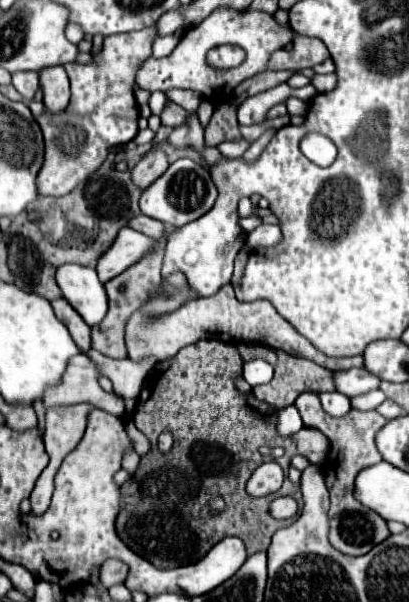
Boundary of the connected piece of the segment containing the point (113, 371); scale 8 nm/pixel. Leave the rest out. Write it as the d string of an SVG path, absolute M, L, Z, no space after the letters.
M95 349L91 353L87 353L87 357L97 365L101 375L111 379L113 391L123 399L137 399L139 397L143 379L151 371L151 367L155 365L155 361L151 361L151 357L147 357L143 361L109 359Z

